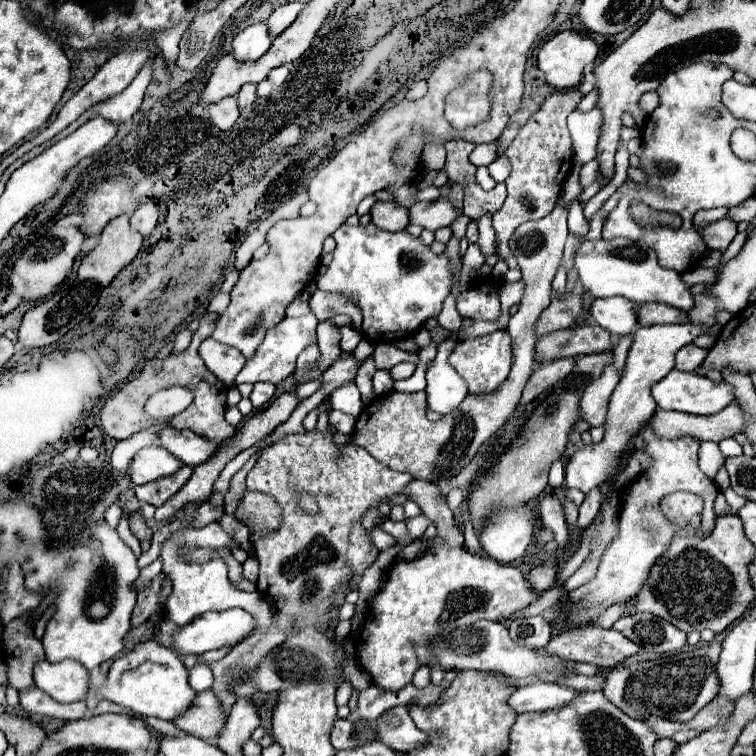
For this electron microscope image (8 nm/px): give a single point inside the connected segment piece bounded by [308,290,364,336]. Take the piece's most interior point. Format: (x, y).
(323, 306)

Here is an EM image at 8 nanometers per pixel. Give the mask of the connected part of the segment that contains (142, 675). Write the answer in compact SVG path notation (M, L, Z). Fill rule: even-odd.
M160 648L158 654L158 662L142 662L136 668L128 668L124 670L124 666L120 666L120 662L116 662L116 666L112 668L112 672L108 674L106 682L98 688L98 694L102 696L102 700L110 700L114 704L120 704L128 710L132 710L136 716L156 716L162 720L172 720L174 716L182 714L190 704L192 698L196 696L196 692L188 686L188 670L184 668L182 660L178 656L174 656L174 652Z

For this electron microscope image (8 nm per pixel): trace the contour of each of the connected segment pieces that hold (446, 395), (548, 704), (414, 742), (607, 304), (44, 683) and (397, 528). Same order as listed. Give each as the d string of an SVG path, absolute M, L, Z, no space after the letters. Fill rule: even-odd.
M446 338L438 346L438 354L436 354L434 362L426 370L428 408L434 412L440 412L440 414L454 412L468 394L466 382L448 364L448 354L452 352L454 344L456 344L454 338Z
M528 684L518 688L510 700L508 706L522 712L534 712L534 710L552 710L562 704L568 704L576 696L576 690L562 688L558 684Z
M396 706L376 720L378 738L398 752L412 752L430 742L430 734L420 732L406 706Z
M596 298L590 306L592 322L612 336L630 334L636 328L636 304L618 298Z
M46 660L34 666L34 684L56 702L76 702L86 698L88 670L74 660L50 664Z
M389 518L386 520L387 521L383 522L383 524L380 526L381 529L394 536L399 543L404 544L405 546L413 542L413 539L408 534L405 523L394 522Z

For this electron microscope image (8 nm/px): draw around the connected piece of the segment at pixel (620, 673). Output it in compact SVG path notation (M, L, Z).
M710 642L692 652L610 668L606 670L602 692L612 704L632 718L644 720L648 716L658 716L672 722L688 722L718 694L718 676L714 676L714 668L720 648L722 646L718 642Z

